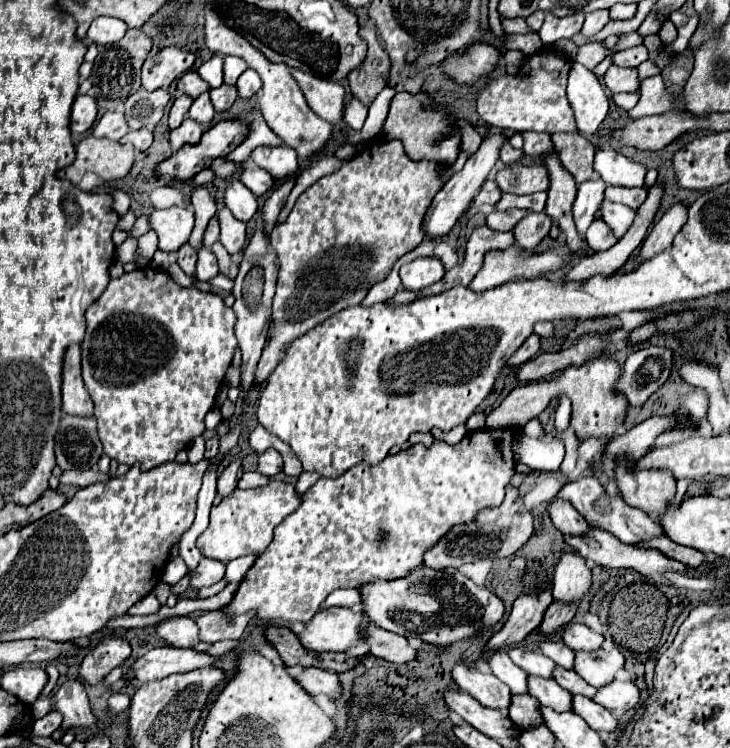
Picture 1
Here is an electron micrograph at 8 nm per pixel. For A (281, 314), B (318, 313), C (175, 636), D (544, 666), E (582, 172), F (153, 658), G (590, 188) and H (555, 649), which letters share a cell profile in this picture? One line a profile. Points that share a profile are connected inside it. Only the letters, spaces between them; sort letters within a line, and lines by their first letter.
A B
C
D
E
F
G
H

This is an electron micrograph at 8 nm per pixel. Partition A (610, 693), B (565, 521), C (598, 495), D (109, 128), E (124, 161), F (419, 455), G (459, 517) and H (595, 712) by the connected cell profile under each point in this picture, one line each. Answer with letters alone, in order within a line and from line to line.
A
B
C
D
E
F G
H

